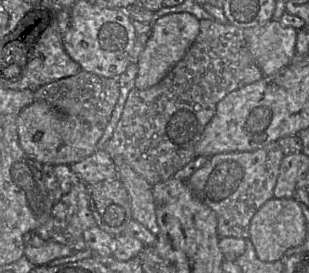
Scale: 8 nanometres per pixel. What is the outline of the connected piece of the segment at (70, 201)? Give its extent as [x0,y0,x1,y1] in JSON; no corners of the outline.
[23,181,96,251]

